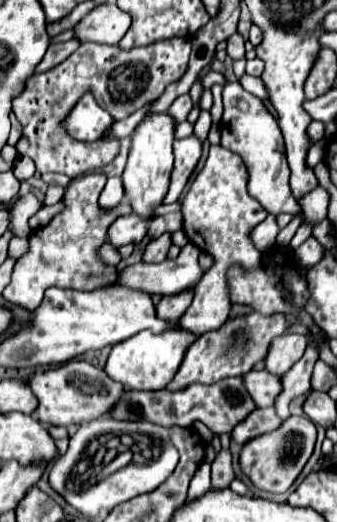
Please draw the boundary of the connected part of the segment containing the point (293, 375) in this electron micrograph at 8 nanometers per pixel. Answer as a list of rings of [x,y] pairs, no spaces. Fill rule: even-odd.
[[[307,346],[305,354],[301,356],[301,360],[289,368],[283,376],[281,376],[281,394],[275,398],[273,402],[273,408],[277,410],[277,416],[279,418],[289,418],[289,402],[295,398],[295,396],[301,396],[301,394],[307,394],[311,390],[311,372],[313,372],[313,366],[317,362],[317,348],[315,346]]]

